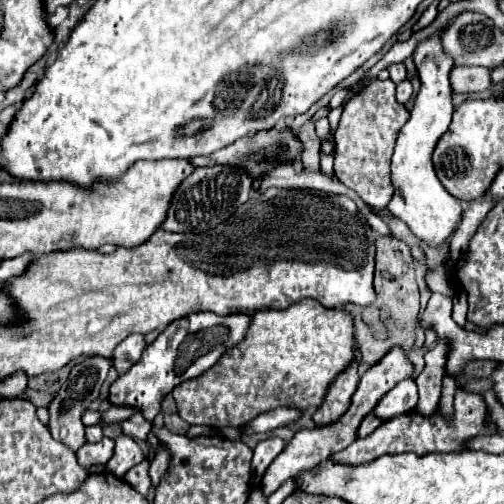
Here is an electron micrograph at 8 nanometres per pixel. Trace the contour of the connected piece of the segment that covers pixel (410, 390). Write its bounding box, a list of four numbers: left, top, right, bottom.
[374,380,418,420]

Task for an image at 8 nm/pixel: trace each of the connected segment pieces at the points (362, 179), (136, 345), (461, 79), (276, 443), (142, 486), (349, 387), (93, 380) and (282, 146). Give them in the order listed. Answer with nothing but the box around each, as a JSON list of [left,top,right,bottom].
[[334,80,410,208],[114,334,146,374],[450,66,492,92],[250,438,286,486],[124,460,150,496],[314,358,358,424],[48,356,112,450],[188,128,302,178]]

